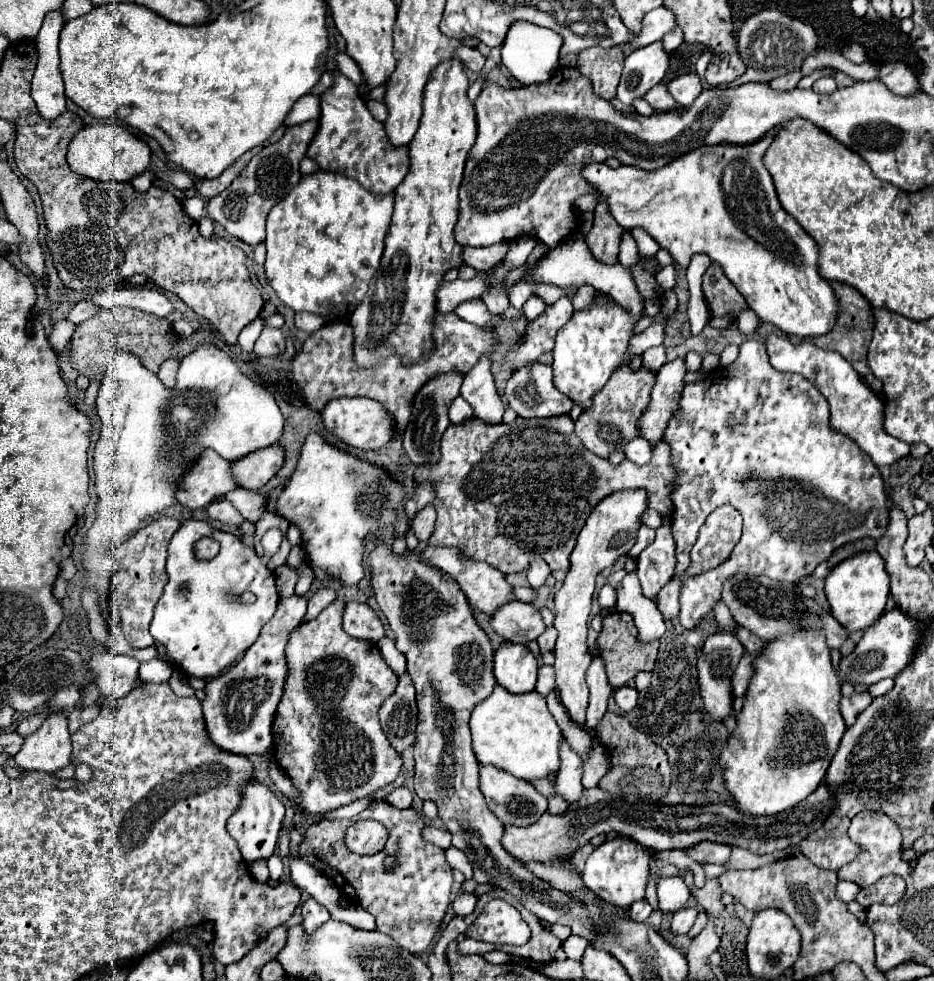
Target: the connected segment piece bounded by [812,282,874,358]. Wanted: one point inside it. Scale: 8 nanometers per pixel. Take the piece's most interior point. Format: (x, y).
(853, 329)

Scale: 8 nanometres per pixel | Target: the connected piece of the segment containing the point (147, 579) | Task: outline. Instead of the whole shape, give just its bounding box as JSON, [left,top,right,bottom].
[112,516,180,648]

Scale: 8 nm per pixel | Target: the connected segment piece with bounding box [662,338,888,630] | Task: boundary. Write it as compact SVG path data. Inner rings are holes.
M750 338L750 340L744 340L740 344L740 354L738 358L726 366L726 368L718 368L718 370L712 370L710 374L706 374L700 382L696 384L686 384L684 390L682 390L682 396L678 400L678 410L672 414L666 430L664 430L664 436L662 440L668 442L670 446L670 466L676 470L676 478L674 478L674 484L672 484L672 504L674 504L674 514L672 514L672 536L674 536L674 542L676 542L676 556L678 556L678 568L674 568L674 576L682 576L682 588L680 588L680 614L678 614L678 622L682 628L690 630L694 628L702 616L706 616L712 606L720 600L720 592L722 592L722 584L732 576L732 574L738 574L738 572L744 572L744 574L752 574L752 576L758 576L758 574L764 574L772 580L780 580L780 582L800 582L802 578L806 578L820 562L828 560L830 554L840 548L842 544L848 544L848 542L854 542L858 538L880 538L884 536L886 532L886 524L888 524L888 496L886 496L886 484L878 472L878 468L872 464L872 460L860 452L860 448L846 436L842 434L836 434L830 430L830 406L826 402L826 398L814 388L814 384L810 384L810 380L806 380L804 376L798 376L798 374L782 374L782 372L776 372L770 362L768 362L768 354L766 354L766 346L762 340L756 340L756 338ZM722 504L730 504L734 508L740 510L742 518L744 518L744 528L742 528L742 538L740 542L736 544L734 552L730 554L730 560L726 560L722 566L714 568L714 570L708 570L700 576L684 576L686 574L686 568L690 564L690 550L698 538L698 530L700 530L700 524L708 518L708 514L712 510L716 510L718 506Z

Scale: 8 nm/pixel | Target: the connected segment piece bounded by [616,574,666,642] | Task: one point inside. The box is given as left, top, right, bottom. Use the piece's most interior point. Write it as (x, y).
(648, 619)

